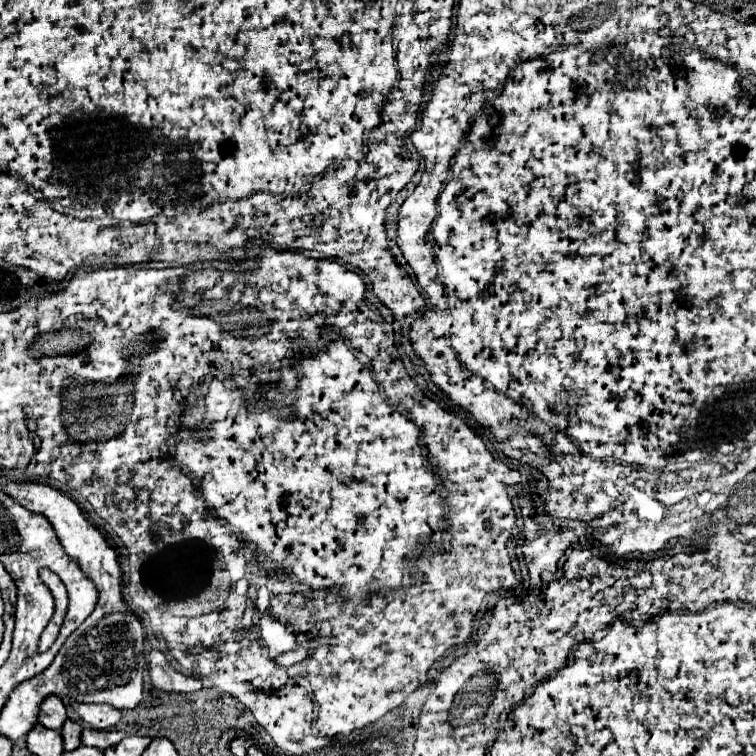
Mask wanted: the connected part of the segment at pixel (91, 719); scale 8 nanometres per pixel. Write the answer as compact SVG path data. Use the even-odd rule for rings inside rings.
M74 702L72 708L86 724L90 724L92 728L98 728L98 730L112 728L122 718L122 712L118 708L108 706L108 704L82 704L82 702Z

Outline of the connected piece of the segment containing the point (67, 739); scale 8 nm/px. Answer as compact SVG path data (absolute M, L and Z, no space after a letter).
M66 720L64 726L62 726L62 740L64 740L64 748L66 750L76 750L82 740L80 740L80 732L82 732L82 726L74 720Z

